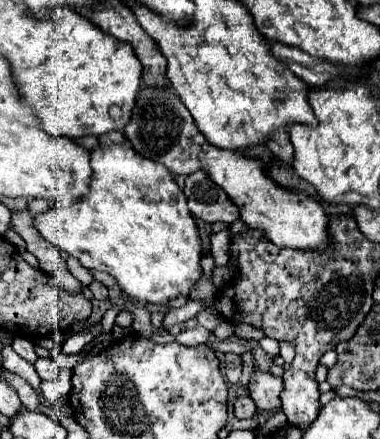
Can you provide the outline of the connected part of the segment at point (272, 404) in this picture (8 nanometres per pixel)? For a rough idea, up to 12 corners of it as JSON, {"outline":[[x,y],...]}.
{"outline":[[260,368],[248,392],[260,410],[280,408],[282,378]]}

